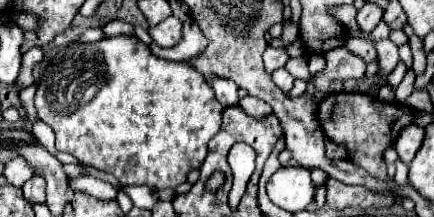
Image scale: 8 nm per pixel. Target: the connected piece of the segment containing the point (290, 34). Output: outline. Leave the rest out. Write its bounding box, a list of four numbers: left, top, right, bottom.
[268,25,299,48]

